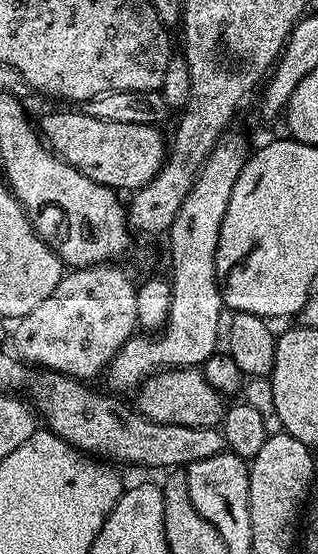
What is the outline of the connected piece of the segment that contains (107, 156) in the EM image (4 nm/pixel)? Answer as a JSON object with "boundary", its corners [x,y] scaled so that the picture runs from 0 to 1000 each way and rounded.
{"boundary":[[[255,199],[157,202],[126,222],[126,244],[160,274],[252,314],[289,321],[289,329],[362,343],[431,343],[491,321],[528,280],[528,253],[509,247],[506,235],[478,224],[321,218],[277,211]]]}

